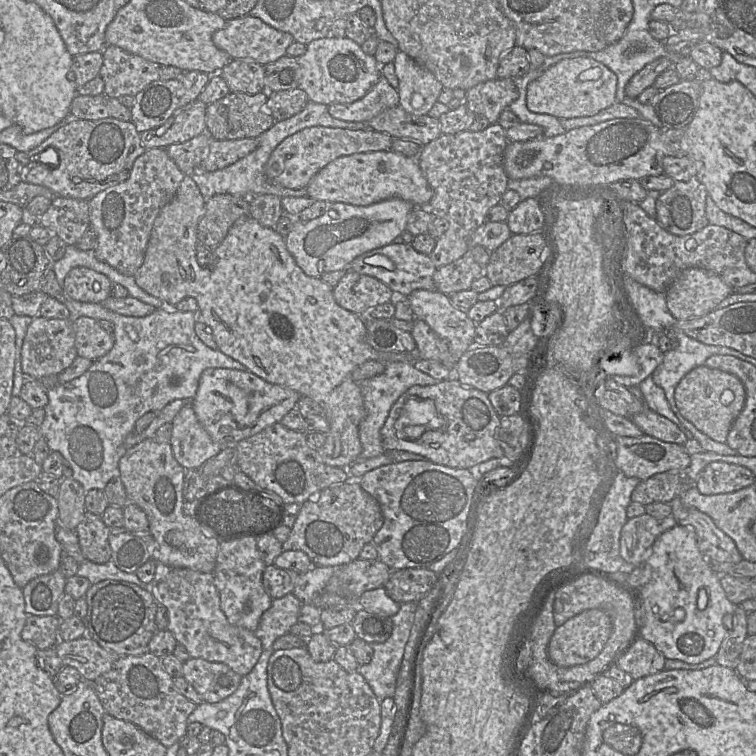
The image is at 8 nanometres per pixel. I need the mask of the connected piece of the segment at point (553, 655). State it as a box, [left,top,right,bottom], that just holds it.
[548,608,612,667]

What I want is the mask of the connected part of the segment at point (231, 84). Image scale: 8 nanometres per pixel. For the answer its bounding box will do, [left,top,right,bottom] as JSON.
[220,59,265,94]

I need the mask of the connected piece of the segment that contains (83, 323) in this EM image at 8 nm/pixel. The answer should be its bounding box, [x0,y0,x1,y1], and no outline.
[73,316,113,361]

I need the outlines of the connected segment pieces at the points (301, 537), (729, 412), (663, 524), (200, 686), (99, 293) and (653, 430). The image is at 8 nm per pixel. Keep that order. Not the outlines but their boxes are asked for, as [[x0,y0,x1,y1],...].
[[282,480,383,566],[674,365,746,443],[620,513,676,566],[182,658,242,703],[62,267,112,303],[630,405,687,445]]

